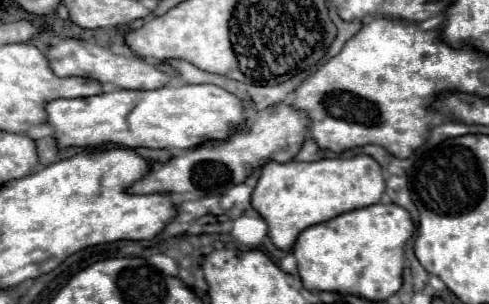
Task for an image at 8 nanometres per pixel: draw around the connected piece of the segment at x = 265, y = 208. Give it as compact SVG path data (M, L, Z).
M357 155L351 159L321 159L313 163L269 161L261 169L251 205L265 219L273 245L281 251L291 251L297 235L303 229L329 221L345 211L375 205L381 201L383 191L383 171L379 163L367 155Z

